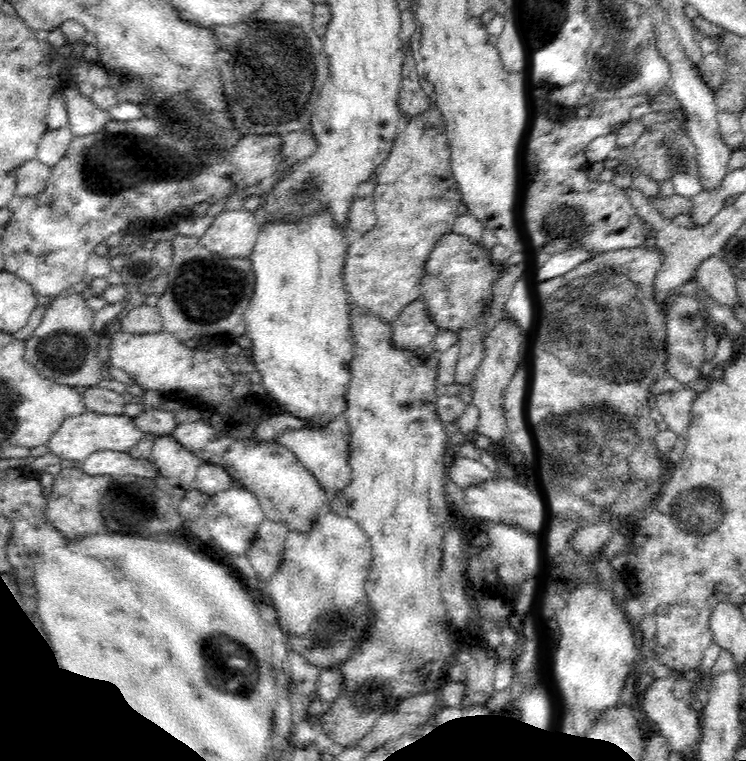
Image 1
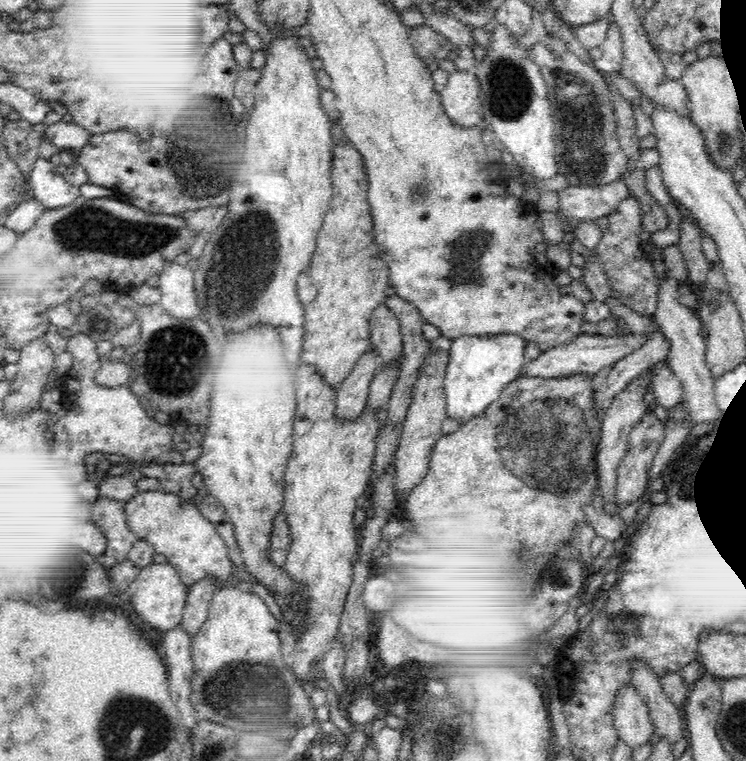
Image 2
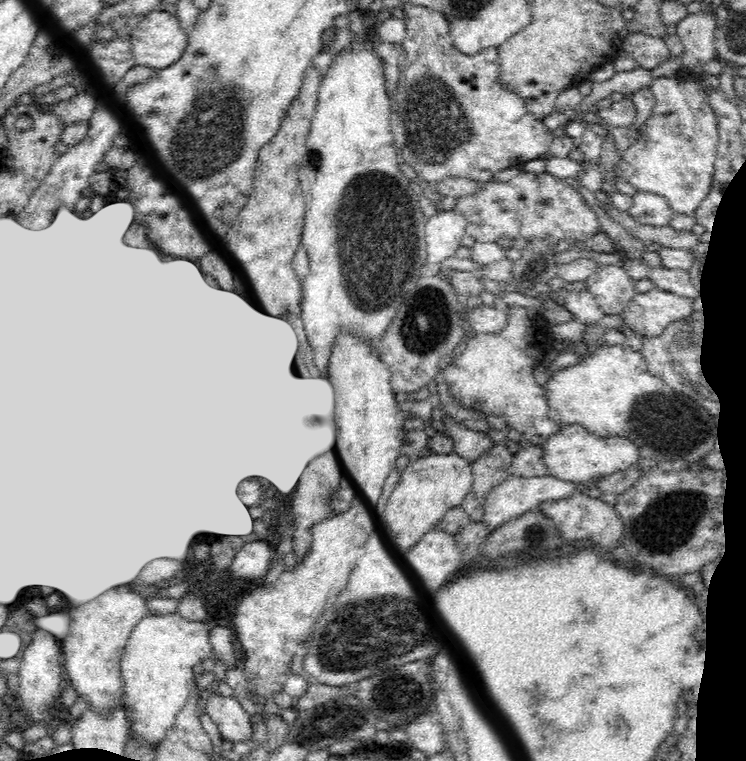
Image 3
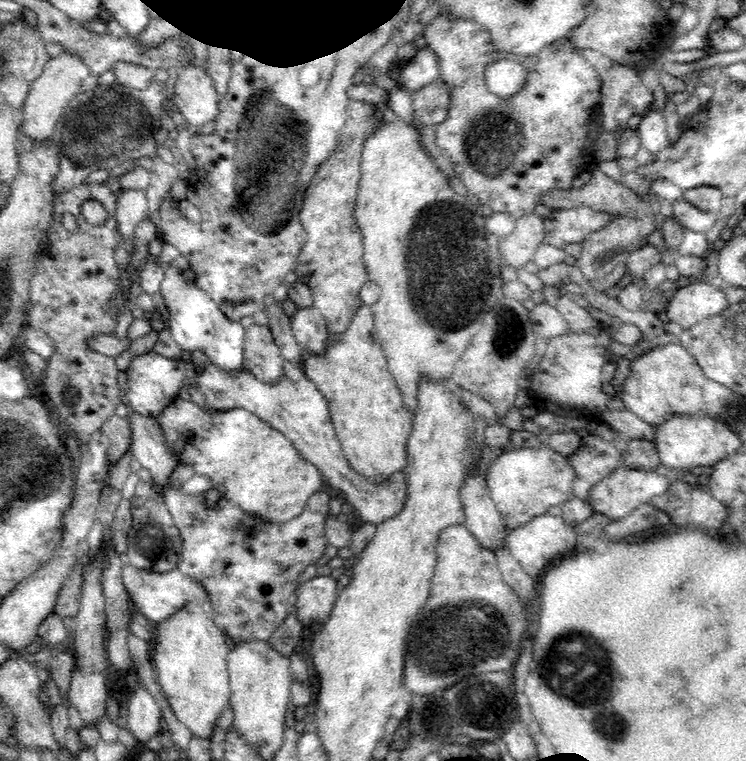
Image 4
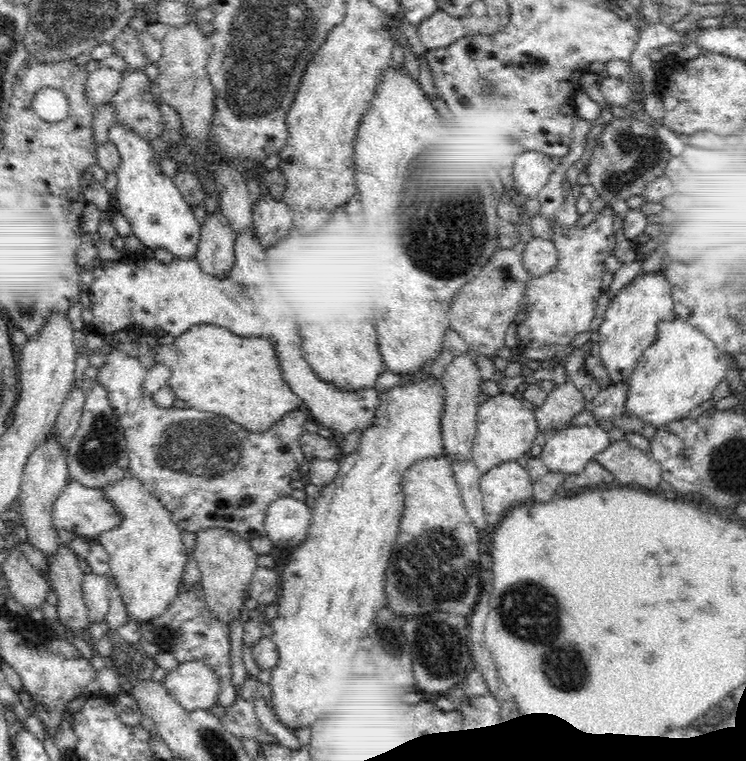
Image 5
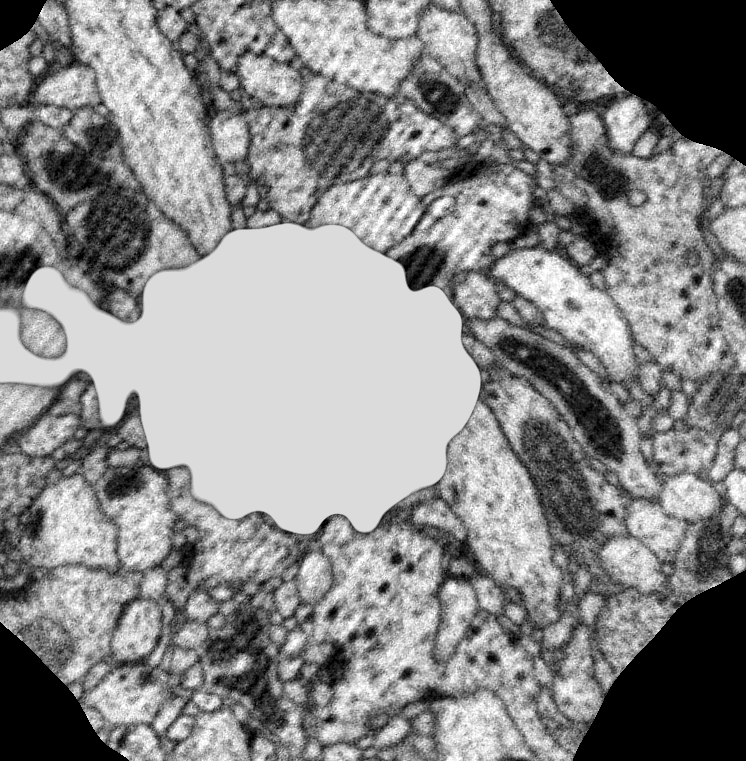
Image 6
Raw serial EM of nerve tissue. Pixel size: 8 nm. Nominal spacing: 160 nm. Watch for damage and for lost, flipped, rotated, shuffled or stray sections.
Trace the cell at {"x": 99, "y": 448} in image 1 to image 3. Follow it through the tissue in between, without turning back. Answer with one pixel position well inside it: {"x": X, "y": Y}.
{"x": 573, "y": 455}

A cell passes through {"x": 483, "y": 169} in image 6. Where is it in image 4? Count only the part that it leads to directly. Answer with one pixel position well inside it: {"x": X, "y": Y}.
{"x": 292, "y": 404}

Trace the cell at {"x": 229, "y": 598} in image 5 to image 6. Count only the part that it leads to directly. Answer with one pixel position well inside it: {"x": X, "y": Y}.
{"x": 275, "y": 84}

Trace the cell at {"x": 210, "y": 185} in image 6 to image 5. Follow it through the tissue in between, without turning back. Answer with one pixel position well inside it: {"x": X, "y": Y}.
{"x": 336, "y": 582}

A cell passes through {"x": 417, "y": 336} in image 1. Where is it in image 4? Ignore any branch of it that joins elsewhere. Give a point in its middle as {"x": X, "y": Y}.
{"x": 308, "y": 324}

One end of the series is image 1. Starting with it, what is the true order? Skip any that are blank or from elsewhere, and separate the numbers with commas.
1, 2, 3, 4, 5, 6

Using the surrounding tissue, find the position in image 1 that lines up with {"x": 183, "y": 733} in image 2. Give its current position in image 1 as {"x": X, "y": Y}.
{"x": 276, "y": 670}

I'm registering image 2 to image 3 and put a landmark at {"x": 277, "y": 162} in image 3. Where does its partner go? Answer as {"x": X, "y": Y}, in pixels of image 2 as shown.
{"x": 351, "y": 203}

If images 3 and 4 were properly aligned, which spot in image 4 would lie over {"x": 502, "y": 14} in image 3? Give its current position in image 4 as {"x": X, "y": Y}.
{"x": 555, "y": 16}

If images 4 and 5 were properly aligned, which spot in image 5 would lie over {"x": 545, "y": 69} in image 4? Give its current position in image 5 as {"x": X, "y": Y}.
{"x": 531, "y": 8}

